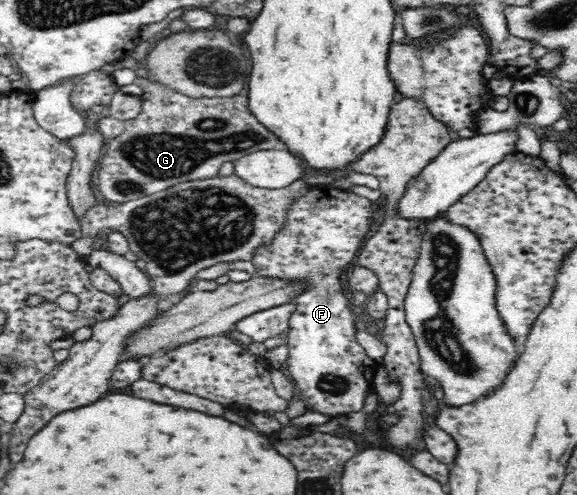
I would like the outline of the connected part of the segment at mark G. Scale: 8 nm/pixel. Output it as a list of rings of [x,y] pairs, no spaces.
[[[143,76],[136,78],[134,84],[143,90],[142,94],[139,96],[142,99],[140,113],[130,121],[124,122],[125,132],[123,132],[121,136],[113,138],[111,143],[105,145],[105,156],[99,160],[100,171],[99,174],[96,174],[96,190],[98,190],[98,194],[103,198],[104,202],[107,202],[108,204],[126,203],[137,200],[167,190],[168,188],[173,188],[173,186],[183,184],[183,182],[215,178],[215,176],[218,176],[219,169],[223,164],[225,164],[225,162],[243,157],[245,154],[251,154],[251,152],[258,152],[261,150],[279,150],[282,148],[282,145],[276,140],[275,135],[265,129],[264,126],[261,125],[259,121],[256,121],[255,117],[253,117],[249,112],[249,109],[247,108],[248,96],[235,95],[227,98],[191,98],[160,84],[154,78],[149,80],[149,78],[143,78]]]

